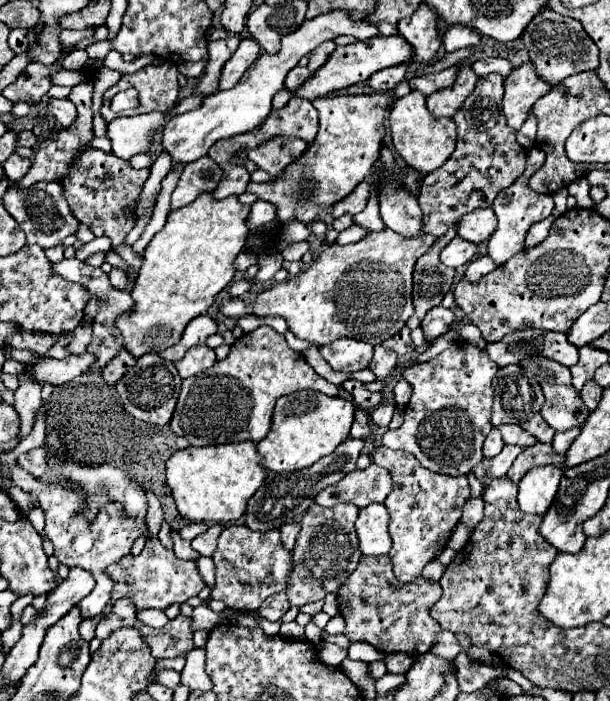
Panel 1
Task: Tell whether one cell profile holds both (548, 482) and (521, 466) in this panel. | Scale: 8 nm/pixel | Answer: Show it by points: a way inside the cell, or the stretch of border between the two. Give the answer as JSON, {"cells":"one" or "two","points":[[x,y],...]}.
{"cells":"two","points":[[518,484],[518,481],[528,471],[536,467],[556,466],[564,471]]}

